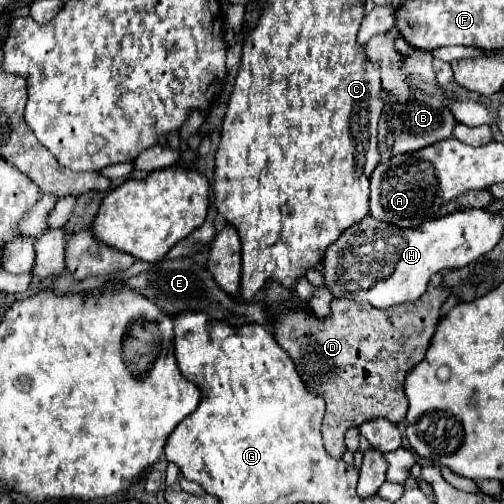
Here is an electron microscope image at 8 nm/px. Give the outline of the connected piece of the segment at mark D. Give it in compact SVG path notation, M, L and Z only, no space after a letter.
M433 275L427 291L415 301L415 303L405 303L399 307L391 309L375 309L369 303L359 303L353 299L333 299L331 303L331 317L321 319L313 315L311 311L301 311L301 309L291 309L289 299L291 291L285 289L283 285L269 285L265 291L259 291L255 301L265 301L269 311L275 315L275 339L281 345L281 349L297 363L297 371L303 375L303 381L323 395L327 409L325 409L325 447L329 455L335 455L341 459L345 451L345 441L343 435L349 427L357 427L363 421L369 421L371 417L383 417L389 419L391 423L399 423L407 415L409 401L403 391L405 375L419 365L425 359L429 341L437 329L439 321L439 309L443 301L449 297L449 291L441 287L441 275Z

